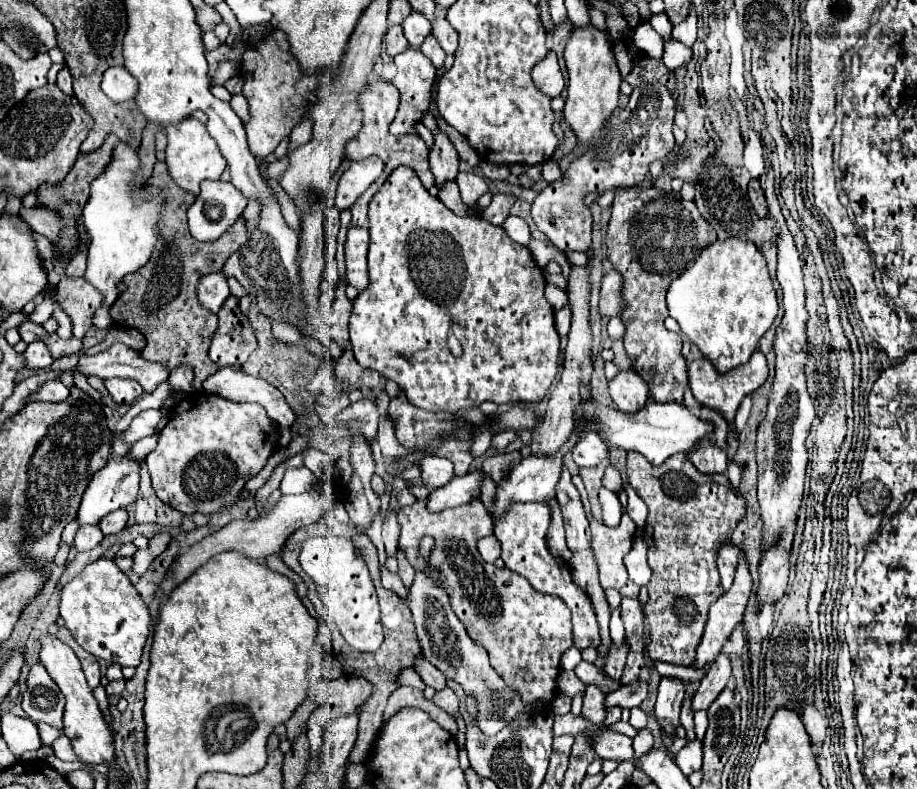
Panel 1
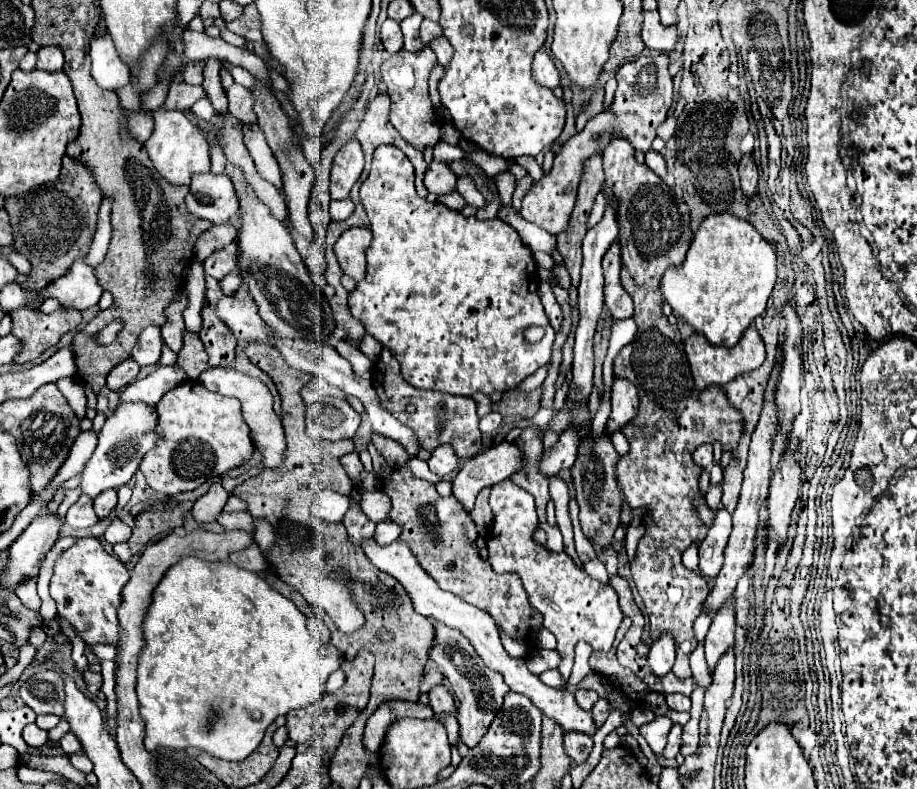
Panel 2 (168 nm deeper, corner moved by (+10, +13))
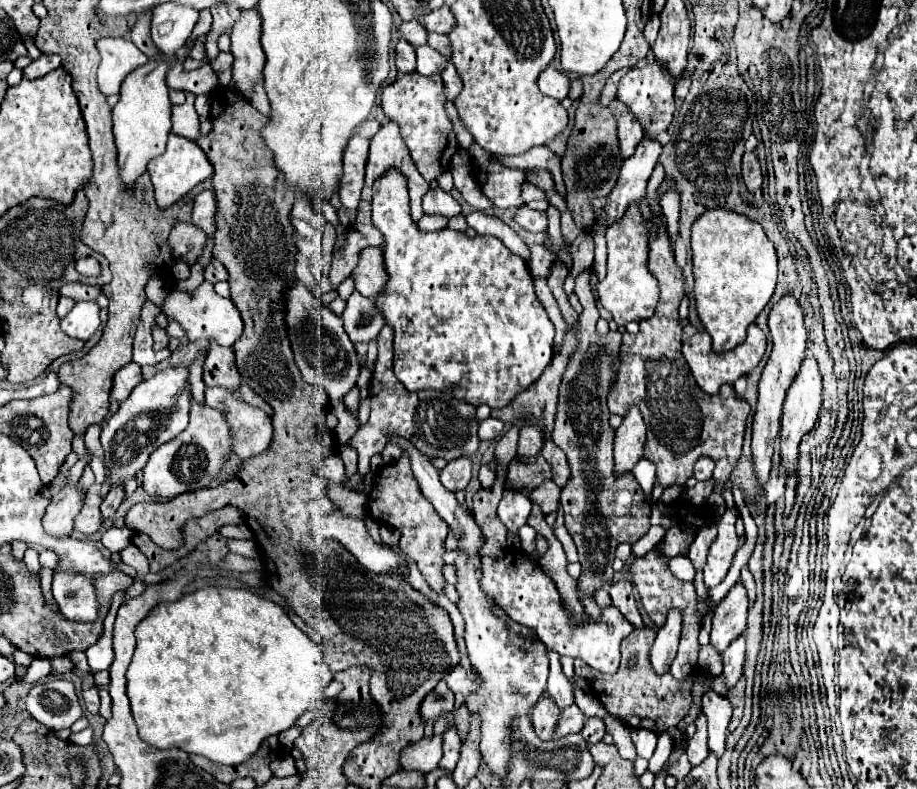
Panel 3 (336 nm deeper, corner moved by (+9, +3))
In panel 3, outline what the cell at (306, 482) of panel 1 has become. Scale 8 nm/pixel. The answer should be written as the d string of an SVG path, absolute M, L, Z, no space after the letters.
M221 387L205 389L207 405L219 409L231 427L231 449L239 459L261 455L273 441L273 425L265 411L247 405Z

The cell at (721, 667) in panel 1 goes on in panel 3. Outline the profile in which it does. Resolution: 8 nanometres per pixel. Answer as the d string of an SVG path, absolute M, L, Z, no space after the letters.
M735 583L735 587L725 595L725 599L717 605L713 613L713 629L711 629L711 645L717 651L723 651L737 635L745 631L747 625L747 589L743 583Z

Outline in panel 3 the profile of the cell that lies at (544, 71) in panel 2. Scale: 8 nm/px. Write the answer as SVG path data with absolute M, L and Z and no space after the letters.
M549 65L541 75L539 75L539 89L543 95L553 97L557 101L563 101L569 93L569 77L561 71L557 71L553 65Z

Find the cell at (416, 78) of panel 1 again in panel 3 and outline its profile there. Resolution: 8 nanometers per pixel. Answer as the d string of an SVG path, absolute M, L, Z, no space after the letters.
M417 73L401 75L393 85L383 89L381 107L383 113L395 121L401 129L401 137L419 169L419 173L427 181L435 181L441 173L449 169L453 155L459 151L459 143L453 133L453 123L445 113L445 93L443 93L443 79L423 77Z

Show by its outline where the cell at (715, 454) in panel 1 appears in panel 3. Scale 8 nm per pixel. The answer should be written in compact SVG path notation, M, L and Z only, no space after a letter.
M709 457L697 459L693 477L695 477L697 481L707 481L707 479L711 479L711 475L713 475L713 459L709 459Z

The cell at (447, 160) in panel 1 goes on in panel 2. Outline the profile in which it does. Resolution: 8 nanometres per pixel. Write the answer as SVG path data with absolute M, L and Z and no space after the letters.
M434 159L428 165L428 171L424 175L424 185L430 193L442 195L442 193L448 193L456 187L456 175L446 161L436 161Z

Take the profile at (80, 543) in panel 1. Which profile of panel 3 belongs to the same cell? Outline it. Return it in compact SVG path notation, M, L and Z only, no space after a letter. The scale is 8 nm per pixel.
M89 491L87 497L85 497L85 505L75 519L75 529L77 531L81 531L85 535L93 535L93 533L99 531L101 521L103 521L99 505L101 505L101 495L97 491Z

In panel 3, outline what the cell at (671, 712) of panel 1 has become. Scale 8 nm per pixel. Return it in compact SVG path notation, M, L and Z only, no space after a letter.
M671 609L667 613L667 621L663 627L659 627L655 643L651 647L651 665L653 669L663 675L669 671L675 655L677 655L677 647L679 647L679 637L681 637L681 625L683 625L683 615L679 609Z

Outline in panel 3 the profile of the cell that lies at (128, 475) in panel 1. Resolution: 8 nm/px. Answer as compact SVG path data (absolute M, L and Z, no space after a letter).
M175 365L157 371L151 379L139 383L127 401L121 403L119 411L111 415L101 433L101 443L105 449L105 459L111 469L111 487L123 483L139 469L145 467L149 455L169 439L177 437L189 423L191 411L191 385L189 385L189 365Z

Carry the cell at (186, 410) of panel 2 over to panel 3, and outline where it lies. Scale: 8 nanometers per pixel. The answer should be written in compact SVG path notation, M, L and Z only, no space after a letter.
M193 401L189 427L181 435L177 435L169 443L163 443L157 451L151 453L147 465L143 467L141 487L151 497L163 499L173 499L181 493L209 487L209 483L219 475L227 453L231 453L231 439L225 417L217 409Z

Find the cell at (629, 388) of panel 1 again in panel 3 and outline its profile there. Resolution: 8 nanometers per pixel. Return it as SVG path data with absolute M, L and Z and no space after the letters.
M631 407L629 415L625 415L623 425L617 429L615 435L615 475L629 473L643 457L643 447L645 423L637 407Z

